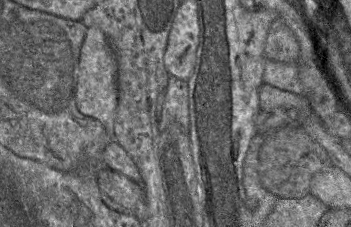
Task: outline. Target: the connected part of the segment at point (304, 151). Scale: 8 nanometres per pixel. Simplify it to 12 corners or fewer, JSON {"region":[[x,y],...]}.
{"region":[[300,125],[266,134],[258,174],[278,198],[310,193],[333,166]]}

